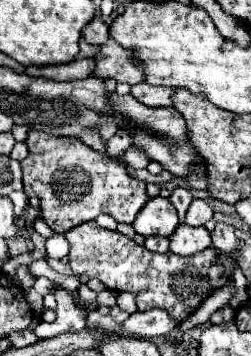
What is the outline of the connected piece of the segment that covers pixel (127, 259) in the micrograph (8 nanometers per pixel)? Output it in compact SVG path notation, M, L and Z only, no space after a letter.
M87 222L81 226L75 226L65 234L71 250L69 250L69 266L75 276L87 276L101 280L109 290L113 292L131 292L137 294L137 308L141 312L151 308L163 308L169 312L169 316L175 316L175 320L183 322L191 310L195 310L195 304L199 304L207 294L207 270L215 262L215 248L207 248L203 252L197 252L195 256L177 256L173 252L155 254L149 252L145 246L137 246L133 240L119 232L111 232L105 228L97 228L95 222Z

